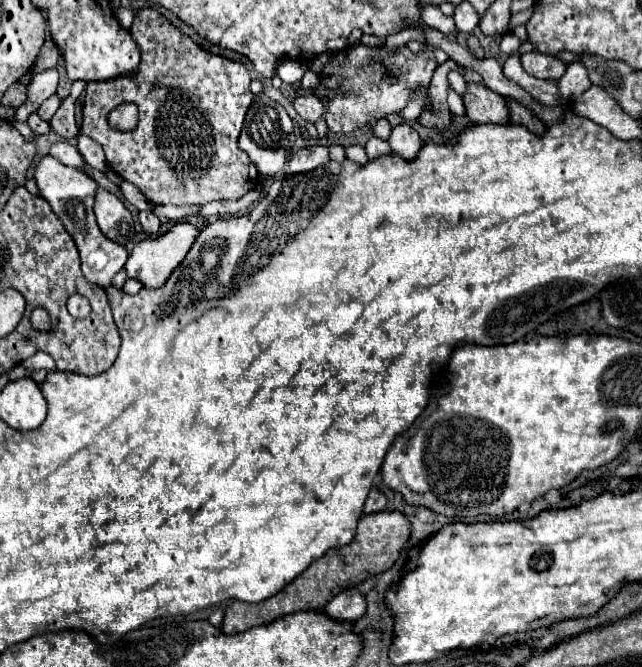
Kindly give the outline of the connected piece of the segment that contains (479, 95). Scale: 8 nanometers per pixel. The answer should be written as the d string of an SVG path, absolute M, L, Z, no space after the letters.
M468 83L468 93L462 95L466 105L466 115L474 123L510 123L510 109L506 97L494 93L492 89L476 83Z

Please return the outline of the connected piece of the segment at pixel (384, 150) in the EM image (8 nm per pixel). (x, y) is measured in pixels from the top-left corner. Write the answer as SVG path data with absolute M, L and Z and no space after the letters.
M370 137L370 141L366 143L366 153L370 159L376 159L376 157L382 157L382 155L388 155L392 153L388 141L382 141L378 137Z

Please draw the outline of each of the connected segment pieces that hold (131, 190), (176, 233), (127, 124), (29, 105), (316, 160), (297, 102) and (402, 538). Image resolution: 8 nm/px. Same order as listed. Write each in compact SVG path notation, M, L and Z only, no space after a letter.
M124 181L124 183L120 185L120 189L122 189L122 195L124 195L138 211L144 211L144 209L150 209L150 211L152 211L152 209L156 207L156 205L154 205L152 201L148 201L148 199L140 193L140 189L136 189L132 183L126 183L126 181Z
M178 221L170 231L166 231L164 235L156 237L156 239L144 239L140 241L128 261L126 261L126 271L128 271L128 277L134 277L134 279L140 279L144 287L148 289L154 289L154 287L160 287L166 283L166 279L172 275L172 271L184 261L184 257L188 255L194 239L198 237L198 227L188 223L188 221Z
M122 103L110 113L110 125L120 131L132 131L138 123L138 107L134 103Z
M56 69L40 71L38 75L32 75L30 77L30 81L28 81L26 87L28 87L26 101L16 111L16 119L18 121L26 121L28 115L34 113L44 99L48 99L50 95L56 93L56 87L58 87L58 71Z
M322 145L304 147L304 149L298 149L296 153L292 153L292 157L288 161L288 173L290 175L308 173L318 167L324 167L328 161L330 161L328 147L322 147Z
M314 95L296 97L296 99L294 99L294 109L298 111L298 115L300 115L304 121L308 121L308 123L312 123L312 125L316 125L316 123L322 119L322 115L324 115L324 105L322 105L322 101L320 101L318 97L314 97Z
M380 511L380 513L362 515L352 543L326 551L324 557L316 559L314 565L310 565L300 577L296 577L292 583L288 583L274 597L260 601L260 603L232 601L224 613L222 633L234 635L234 633L242 633L256 625L266 625L288 613L322 609L342 589L354 585L356 581L364 581L370 575L380 575L386 569L390 569L394 565L394 561L400 557L400 549L408 541L408 527L410 527L408 519L398 511Z

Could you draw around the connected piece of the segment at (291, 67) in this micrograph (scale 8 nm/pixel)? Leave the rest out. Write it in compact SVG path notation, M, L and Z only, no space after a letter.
M286 59L278 67L278 77L288 85L298 85L304 71L306 71L306 65L302 65L298 61L292 61L292 59Z

